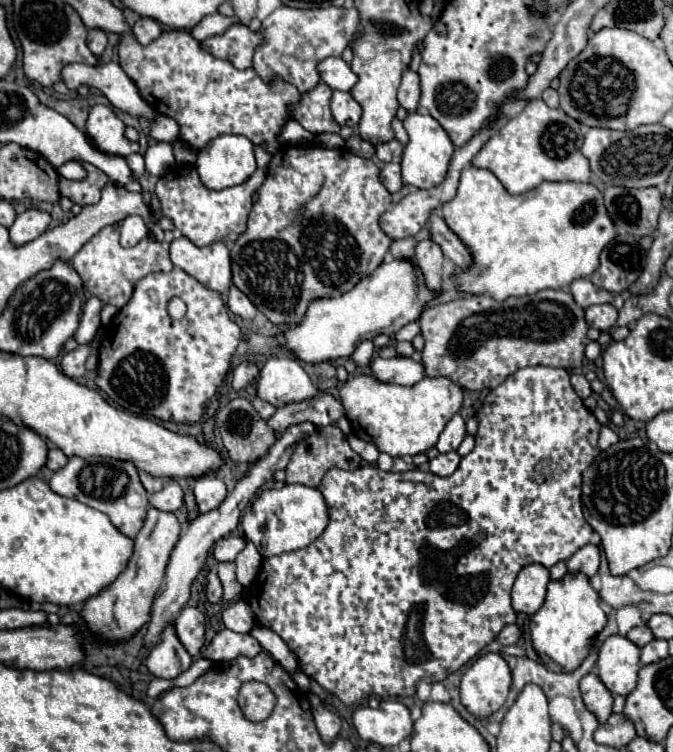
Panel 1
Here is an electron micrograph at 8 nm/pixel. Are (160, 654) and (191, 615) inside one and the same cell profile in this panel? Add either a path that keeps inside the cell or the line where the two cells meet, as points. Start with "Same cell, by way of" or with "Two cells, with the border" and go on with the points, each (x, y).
Two cells, with the border (174, 622), (174, 628), (176, 629), (179, 641), (181, 641), (183, 647), (185, 647), (185, 649), (189, 652), (189, 655), (191, 655), (192, 657)

